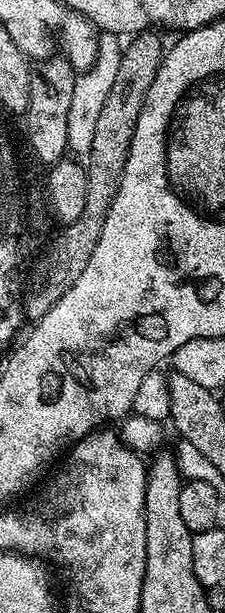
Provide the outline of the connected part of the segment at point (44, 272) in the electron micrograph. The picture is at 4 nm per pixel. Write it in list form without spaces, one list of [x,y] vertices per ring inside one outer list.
[[[155,29],[143,30],[129,41],[132,42],[129,46],[127,43],[123,47],[114,84],[103,101],[102,112],[95,123],[94,140],[86,155],[86,204],[82,207],[82,216],[61,229],[64,231],[53,240],[52,247],[45,252],[44,259],[40,262],[40,279],[37,280],[36,287],[28,295],[23,295],[22,314],[24,318],[29,318],[29,323],[35,324],[39,318],[46,316],[46,312],[50,312],[50,308],[54,308],[54,304],[58,304],[58,300],[62,300],[62,296],[74,288],[74,280],[82,276],[86,264],[90,264],[90,256],[94,256],[94,248],[98,248],[102,224],[106,224],[110,204],[114,204],[114,196],[118,196],[118,188],[122,184],[138,116],[166,53],[165,43],[160,43],[156,34],[159,33]]]

